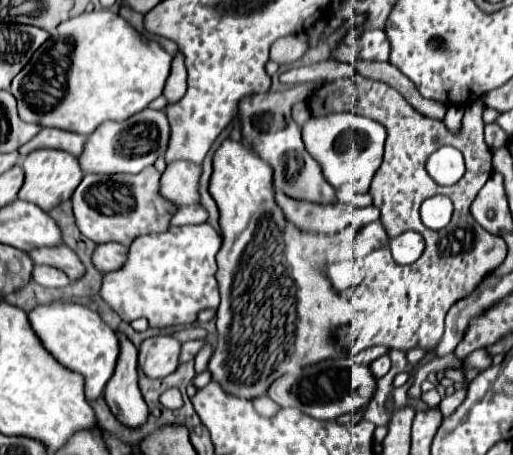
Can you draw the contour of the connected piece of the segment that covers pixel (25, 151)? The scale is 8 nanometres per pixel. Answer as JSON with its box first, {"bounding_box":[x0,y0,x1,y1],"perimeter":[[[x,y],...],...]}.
{"bounding_box":[18,128,86,158],"perimeter":[[[42,128],[30,142],[26,142],[18,150],[18,154],[20,154],[20,158],[24,158],[38,148],[56,148],[56,150],[70,152],[72,156],[80,156],[84,142],[86,142],[86,136],[82,136],[82,134],[56,130],[56,128]]]}

